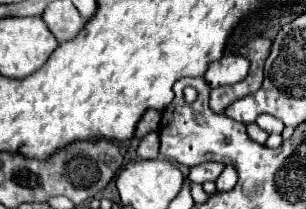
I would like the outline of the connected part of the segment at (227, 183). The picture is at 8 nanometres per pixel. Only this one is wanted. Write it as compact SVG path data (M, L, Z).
M226 165L226 169L222 171L222 175L216 179L216 189L218 189L220 193L224 193L224 191L234 189L234 185L236 185L236 183L238 183L236 169L234 169L232 165Z

